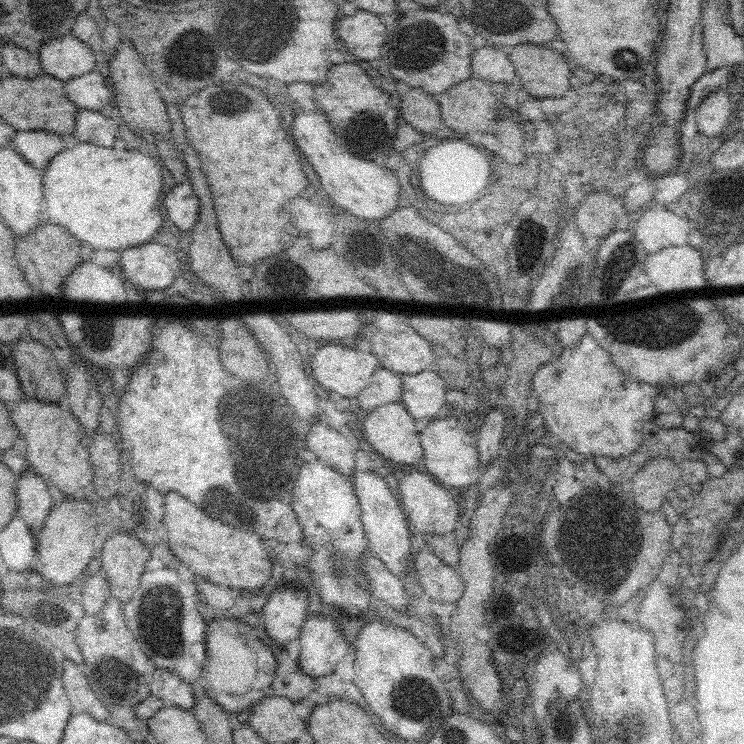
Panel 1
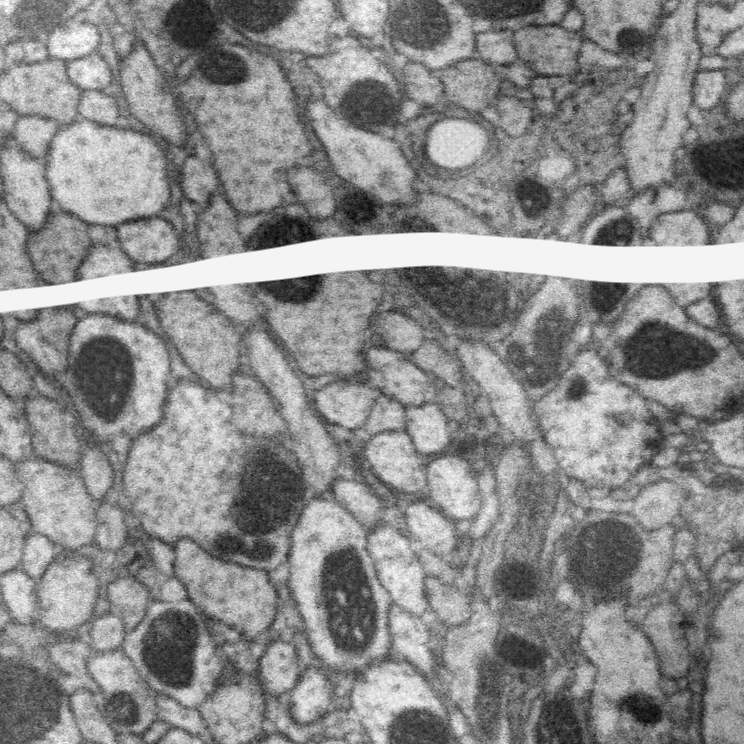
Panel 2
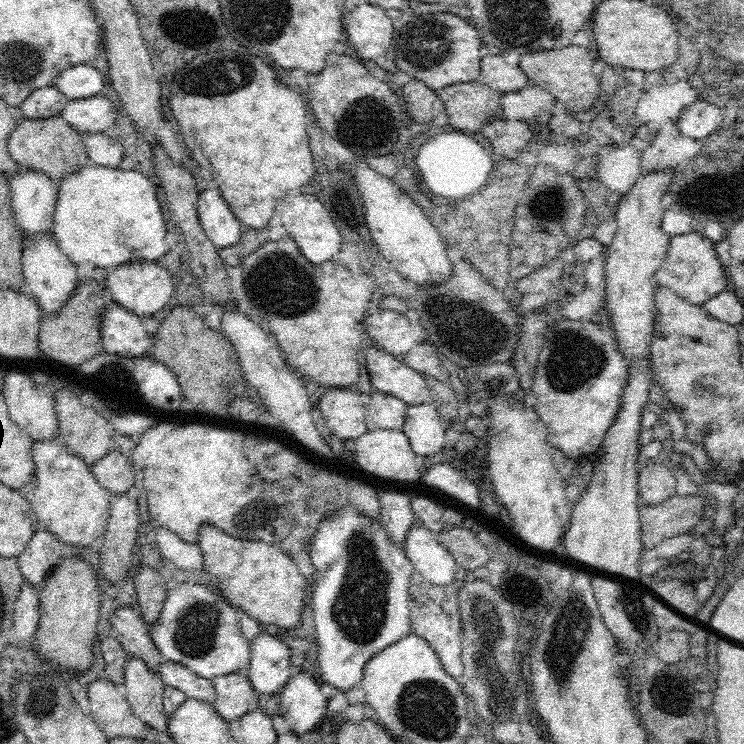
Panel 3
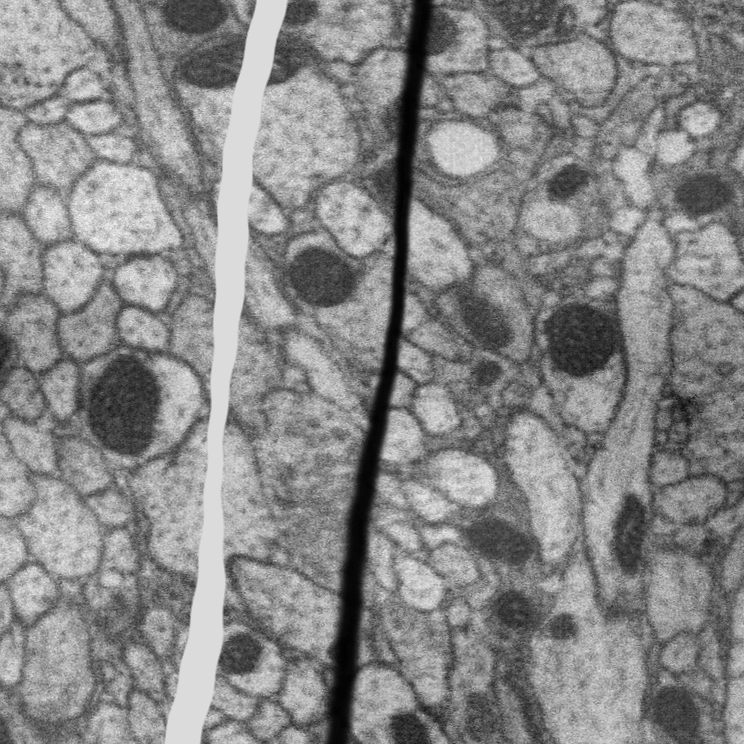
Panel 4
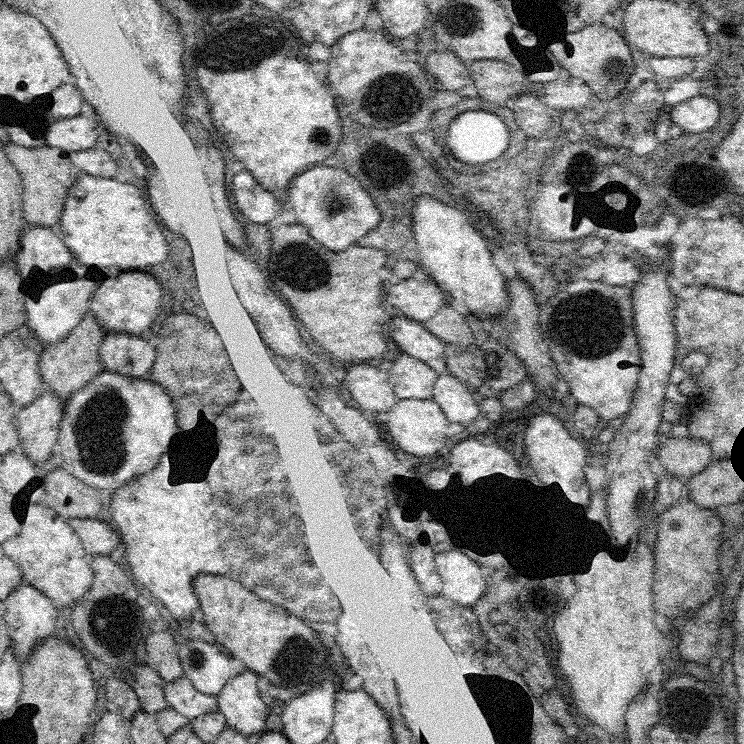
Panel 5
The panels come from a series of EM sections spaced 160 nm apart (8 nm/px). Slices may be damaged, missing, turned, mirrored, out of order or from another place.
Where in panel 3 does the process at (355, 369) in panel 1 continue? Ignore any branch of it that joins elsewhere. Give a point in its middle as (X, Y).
(343, 413)

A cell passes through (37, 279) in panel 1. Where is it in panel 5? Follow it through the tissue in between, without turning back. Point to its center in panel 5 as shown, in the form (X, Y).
(68, 368)

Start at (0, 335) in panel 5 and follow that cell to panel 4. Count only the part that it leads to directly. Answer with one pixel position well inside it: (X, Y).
(20, 255)

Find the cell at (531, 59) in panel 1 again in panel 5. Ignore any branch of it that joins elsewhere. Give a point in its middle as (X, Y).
(598, 55)

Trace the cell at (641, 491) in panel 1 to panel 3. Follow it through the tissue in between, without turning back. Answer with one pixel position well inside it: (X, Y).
(656, 485)

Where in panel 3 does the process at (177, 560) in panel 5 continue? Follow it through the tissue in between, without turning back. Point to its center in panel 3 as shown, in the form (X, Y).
(193, 467)

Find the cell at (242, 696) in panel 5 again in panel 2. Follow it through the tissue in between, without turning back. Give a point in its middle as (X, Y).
(280, 666)

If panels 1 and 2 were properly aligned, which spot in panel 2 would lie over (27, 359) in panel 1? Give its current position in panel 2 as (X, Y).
(28, 402)

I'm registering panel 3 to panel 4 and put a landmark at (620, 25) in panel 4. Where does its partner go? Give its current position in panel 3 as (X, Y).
(612, 29)

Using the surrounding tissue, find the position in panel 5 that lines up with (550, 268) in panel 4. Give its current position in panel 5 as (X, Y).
(562, 258)

